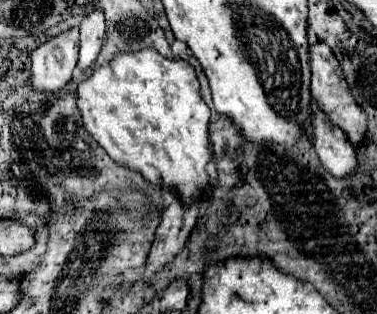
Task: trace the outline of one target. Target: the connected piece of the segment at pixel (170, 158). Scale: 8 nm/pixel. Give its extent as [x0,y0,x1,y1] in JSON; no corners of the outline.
[77,49,211,197]

